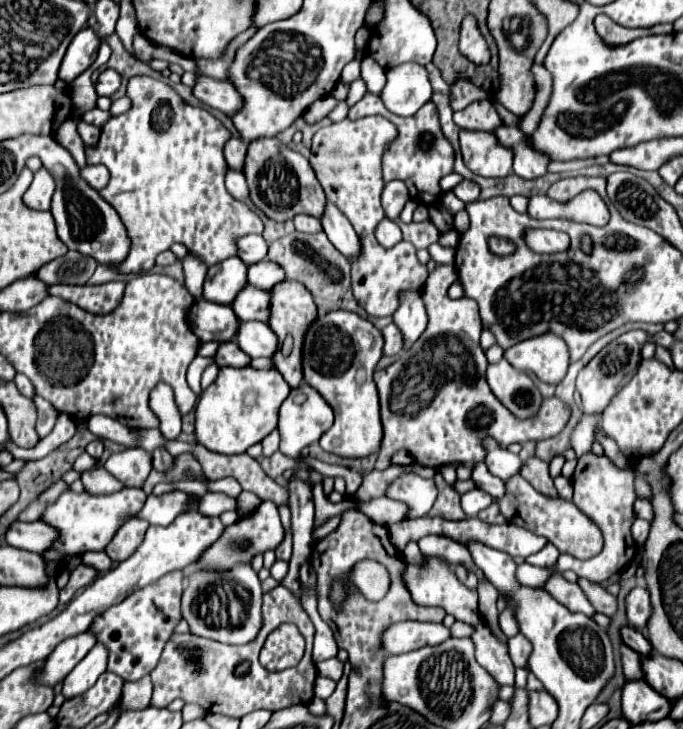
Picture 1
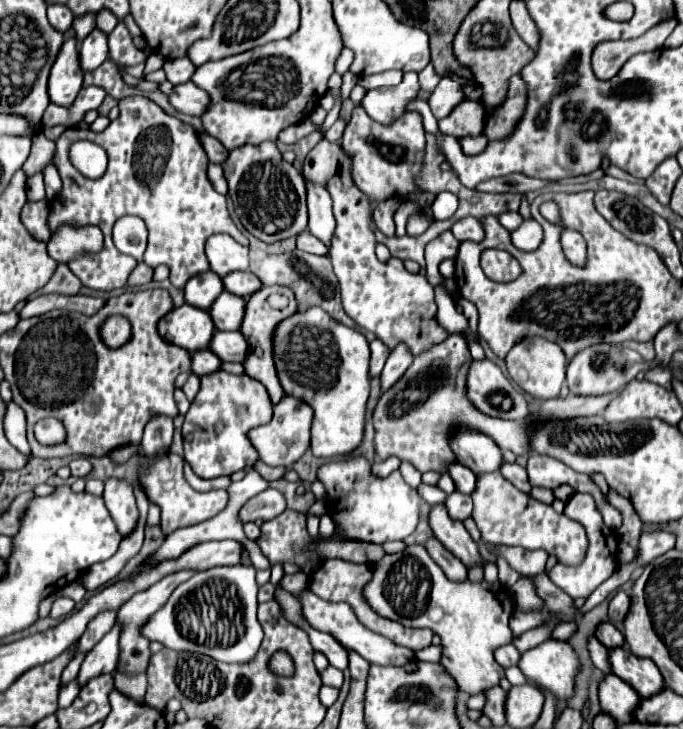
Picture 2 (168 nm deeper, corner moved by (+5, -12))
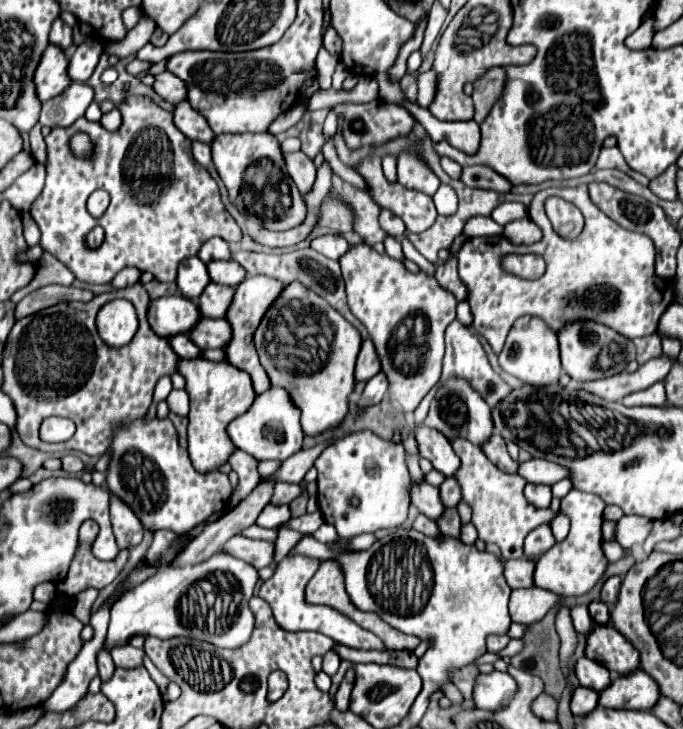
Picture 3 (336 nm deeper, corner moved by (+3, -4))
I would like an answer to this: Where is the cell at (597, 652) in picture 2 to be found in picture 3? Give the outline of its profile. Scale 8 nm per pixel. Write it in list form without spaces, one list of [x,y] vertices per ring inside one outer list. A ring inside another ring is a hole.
[[[584,604],[574,606],[574,608],[570,610],[570,618],[572,618],[572,624],[574,624],[576,632],[580,632],[580,634],[590,632],[590,628],[594,626],[594,622],[592,622],[590,616],[588,616],[588,606],[584,606]]]

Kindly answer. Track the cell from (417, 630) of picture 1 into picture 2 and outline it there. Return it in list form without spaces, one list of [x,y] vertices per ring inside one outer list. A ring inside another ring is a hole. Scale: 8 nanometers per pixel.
[[[306,590],[298,600],[302,602],[302,612],[304,612],[304,616],[306,616],[306,620],[310,622],[312,628],[316,628],[320,632],[332,634],[344,648],[350,648],[350,650],[358,652],[370,664],[378,664],[378,666],[404,666],[416,654],[414,650],[410,650],[406,646],[400,646],[400,644],[388,640],[386,636],[380,636],[380,634],[364,628],[356,620],[356,614],[352,612],[352,608],[348,604],[330,604],[330,602],[324,602],[318,596],[314,596],[310,590]]]

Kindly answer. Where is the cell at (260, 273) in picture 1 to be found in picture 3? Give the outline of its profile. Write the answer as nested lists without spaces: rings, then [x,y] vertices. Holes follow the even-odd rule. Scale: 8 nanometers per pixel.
[[[212,260],[210,264],[206,264],[206,268],[208,268],[208,276],[212,278],[212,282],[224,284],[230,288],[236,288],[246,276],[244,268],[234,260]]]

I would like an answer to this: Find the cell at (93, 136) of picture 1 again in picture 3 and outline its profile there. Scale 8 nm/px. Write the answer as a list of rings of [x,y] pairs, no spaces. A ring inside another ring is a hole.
[[[48,46],[42,54],[42,60],[34,72],[34,84],[38,92],[38,100],[50,100],[62,92],[62,88],[70,86],[68,78],[68,58],[60,48]]]

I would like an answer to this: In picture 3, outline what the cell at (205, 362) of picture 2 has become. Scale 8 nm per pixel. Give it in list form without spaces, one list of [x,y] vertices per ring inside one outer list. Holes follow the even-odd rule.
[[[178,334],[178,336],[170,336],[168,338],[170,348],[174,350],[174,354],[178,358],[198,358],[200,350],[192,344],[192,340],[186,334]]]

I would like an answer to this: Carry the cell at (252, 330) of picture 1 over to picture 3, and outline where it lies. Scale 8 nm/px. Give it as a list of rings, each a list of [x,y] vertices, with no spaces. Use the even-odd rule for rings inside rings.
[[[200,318],[188,336],[200,350],[206,350],[206,348],[224,348],[230,342],[230,334],[232,334],[230,324],[224,318],[222,320]]]

